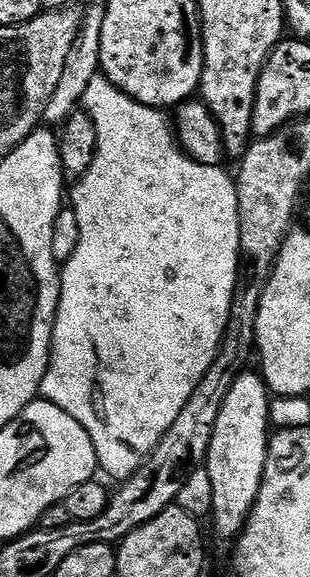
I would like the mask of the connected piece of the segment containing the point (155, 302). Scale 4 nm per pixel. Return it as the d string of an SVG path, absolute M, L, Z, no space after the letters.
M102 74L90 78L86 94L82 101L83 111L90 114L94 130L98 134L98 150L94 162L80 180L75 182L70 192L70 207L78 218L78 250L69 260L63 261L60 274L60 301L56 311L56 321L52 327L52 353L46 374L42 378L40 396L54 402L74 422L81 424L90 434L92 449L96 451L97 465L116 482L129 480L144 465L149 454L158 446L158 442L174 426L174 418L182 414L182 406L190 402L190 394L202 382L210 362L222 346L226 334L226 322L230 318L230 302L234 302L234 286L240 273L240 223L238 222L238 194L236 181L224 173L223 167L202 166L189 158L180 141L176 138L174 124L163 111L138 103L122 90L118 90Z

